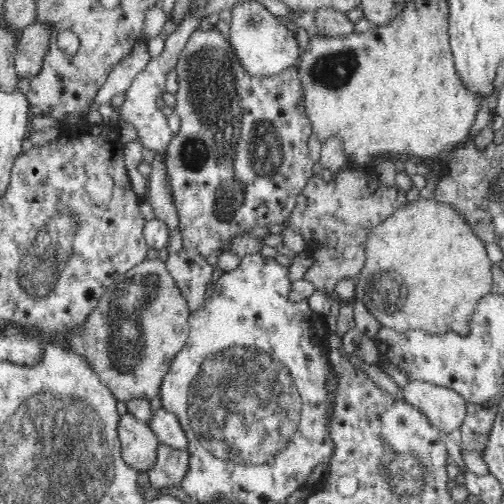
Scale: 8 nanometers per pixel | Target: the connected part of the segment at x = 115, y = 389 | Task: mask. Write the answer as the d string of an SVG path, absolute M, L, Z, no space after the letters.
M144 259L114 280L88 317L83 335L68 343L117 400L150 401L159 397L172 360L187 342L190 313L166 263Z

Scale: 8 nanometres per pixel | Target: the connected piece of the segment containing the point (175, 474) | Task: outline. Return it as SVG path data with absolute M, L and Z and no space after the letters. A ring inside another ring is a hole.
M159 444L157 460L154 466L147 471L149 478L149 490L147 497L158 497L168 488L181 486L184 474L189 470L189 453L186 450L171 448Z

